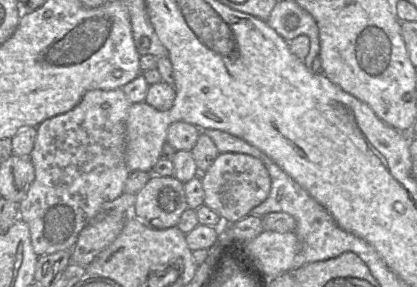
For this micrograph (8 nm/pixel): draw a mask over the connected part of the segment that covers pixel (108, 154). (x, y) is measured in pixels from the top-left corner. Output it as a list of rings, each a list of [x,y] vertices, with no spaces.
[[[121,88],[90,90],[72,110],[46,119],[37,126],[37,137],[30,154],[35,179],[19,203],[19,218],[28,225],[33,250],[39,257],[72,250],[81,230],[93,220],[102,205],[123,194],[130,175],[126,164],[126,120],[132,104]]]

